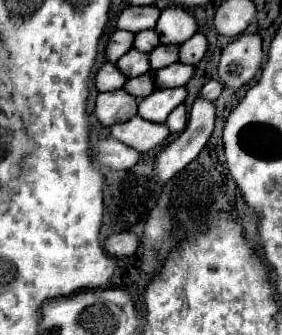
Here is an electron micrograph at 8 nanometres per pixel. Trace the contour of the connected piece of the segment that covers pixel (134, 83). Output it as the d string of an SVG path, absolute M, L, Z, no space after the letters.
M149 70L147 74L143 74L139 78L129 78L123 88L127 88L131 94L137 94L137 98L149 96L153 92L153 88L155 88L155 82L151 80L151 72L153 70Z

